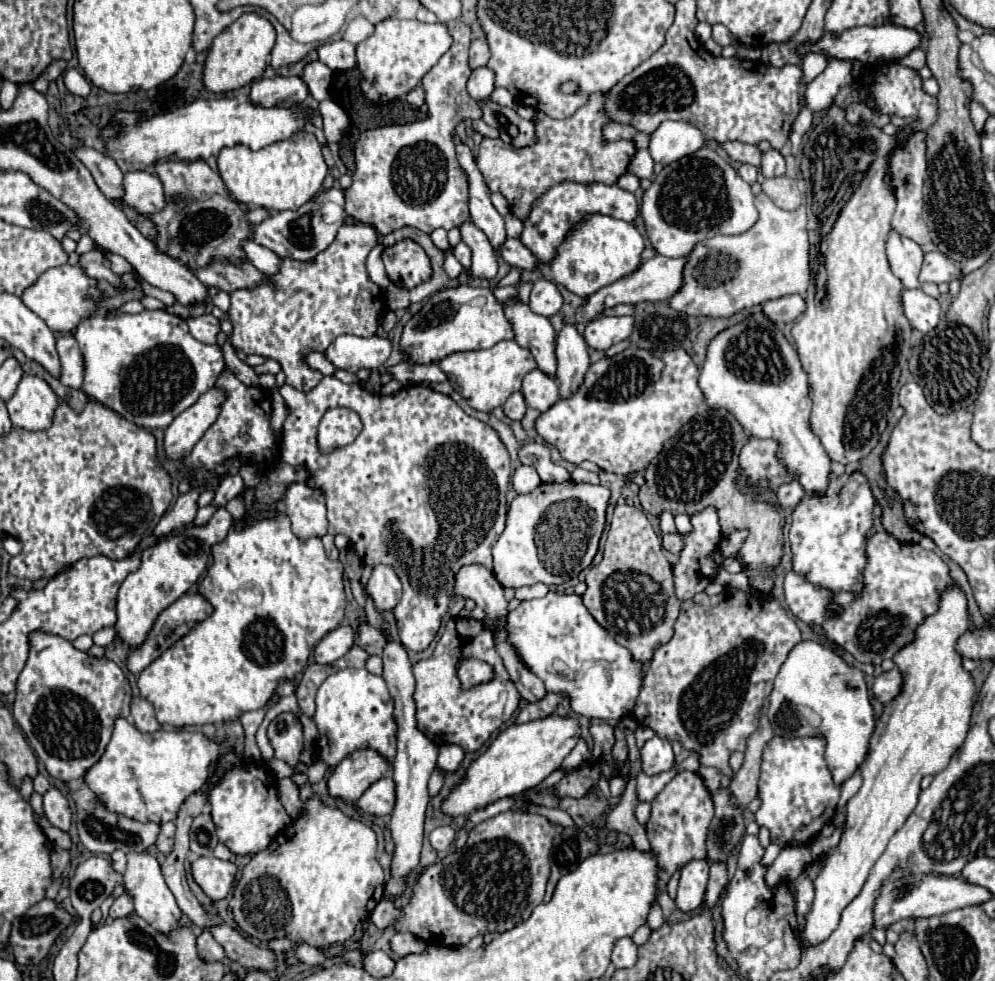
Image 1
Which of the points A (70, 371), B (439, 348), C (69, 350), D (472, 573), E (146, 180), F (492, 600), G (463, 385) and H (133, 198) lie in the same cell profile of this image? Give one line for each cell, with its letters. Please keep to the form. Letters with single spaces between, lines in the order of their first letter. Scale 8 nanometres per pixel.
A C
B
D F
E H
G

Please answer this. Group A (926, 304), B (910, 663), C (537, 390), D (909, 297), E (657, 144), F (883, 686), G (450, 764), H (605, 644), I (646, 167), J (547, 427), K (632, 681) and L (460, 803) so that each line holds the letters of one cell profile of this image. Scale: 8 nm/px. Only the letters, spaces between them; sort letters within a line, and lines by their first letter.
A D
B
C
E
F
G
H K
I
J
L

